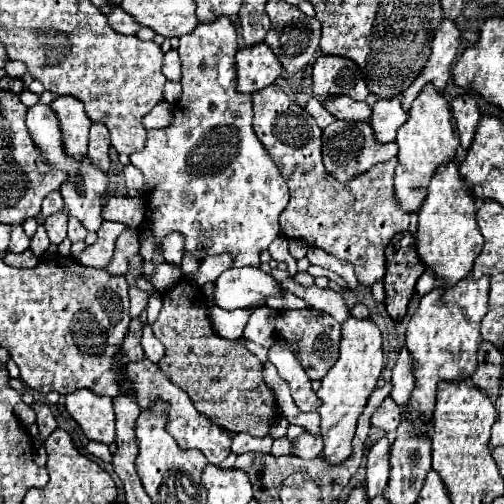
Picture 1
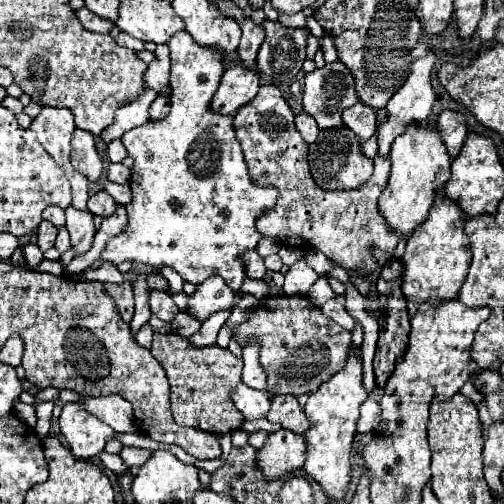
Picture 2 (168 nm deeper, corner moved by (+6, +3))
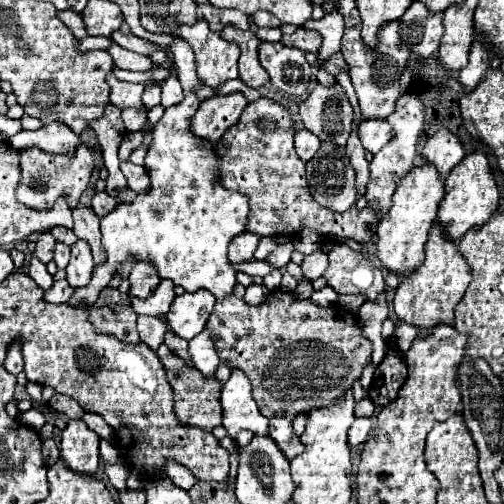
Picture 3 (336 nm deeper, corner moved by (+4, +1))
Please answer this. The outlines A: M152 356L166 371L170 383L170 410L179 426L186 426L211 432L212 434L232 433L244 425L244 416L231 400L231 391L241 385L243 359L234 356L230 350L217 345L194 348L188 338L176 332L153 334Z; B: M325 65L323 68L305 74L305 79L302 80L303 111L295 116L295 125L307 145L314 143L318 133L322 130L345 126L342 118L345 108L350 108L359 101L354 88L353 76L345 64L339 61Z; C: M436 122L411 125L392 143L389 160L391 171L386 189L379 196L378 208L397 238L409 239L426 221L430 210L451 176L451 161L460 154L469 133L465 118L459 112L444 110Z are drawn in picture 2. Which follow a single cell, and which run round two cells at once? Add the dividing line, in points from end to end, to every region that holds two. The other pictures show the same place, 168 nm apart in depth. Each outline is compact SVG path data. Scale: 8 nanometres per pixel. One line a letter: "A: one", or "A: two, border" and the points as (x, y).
A: one
B: two, border (302, 111), (307, 112), (321, 130)
C: two, border (433, 124), (447, 154), (452, 159)

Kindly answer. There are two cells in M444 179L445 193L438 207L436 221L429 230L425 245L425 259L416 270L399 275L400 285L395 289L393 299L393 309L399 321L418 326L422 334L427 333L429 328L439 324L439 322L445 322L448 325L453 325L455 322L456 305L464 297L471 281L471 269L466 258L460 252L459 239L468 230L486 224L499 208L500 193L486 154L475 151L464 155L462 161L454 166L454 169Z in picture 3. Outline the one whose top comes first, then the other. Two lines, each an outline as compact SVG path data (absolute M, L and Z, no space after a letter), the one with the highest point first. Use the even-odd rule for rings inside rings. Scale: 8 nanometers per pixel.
M475 151L464 155L462 161L454 166L454 169L444 179L445 193L438 207L436 221L442 224L443 230L445 230L451 240L459 241L468 230L481 227L492 218L494 213L497 213L500 193L489 160L486 154L482 154L482 152Z
M434 221L429 230L422 264L412 272L399 275L400 285L395 289L393 299L393 309L399 321L418 326L422 334L439 322L453 325L456 305L464 297L471 281L470 266L458 244L459 241L451 240L446 234L442 224Z

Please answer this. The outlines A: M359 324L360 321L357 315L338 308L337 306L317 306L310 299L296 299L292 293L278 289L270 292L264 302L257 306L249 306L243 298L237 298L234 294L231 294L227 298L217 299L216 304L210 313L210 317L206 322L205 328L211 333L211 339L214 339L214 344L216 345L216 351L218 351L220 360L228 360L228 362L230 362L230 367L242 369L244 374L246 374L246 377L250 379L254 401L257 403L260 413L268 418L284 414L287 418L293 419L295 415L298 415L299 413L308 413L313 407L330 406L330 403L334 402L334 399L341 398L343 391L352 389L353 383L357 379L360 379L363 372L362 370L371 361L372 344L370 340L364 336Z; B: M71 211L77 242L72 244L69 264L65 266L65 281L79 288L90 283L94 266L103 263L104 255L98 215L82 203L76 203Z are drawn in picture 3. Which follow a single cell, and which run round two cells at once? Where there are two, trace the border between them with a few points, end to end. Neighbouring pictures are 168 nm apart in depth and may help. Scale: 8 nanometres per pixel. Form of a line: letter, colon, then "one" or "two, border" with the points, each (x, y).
A: one
B: two, border (77, 239), (82, 237), (89, 243), (95, 264)

